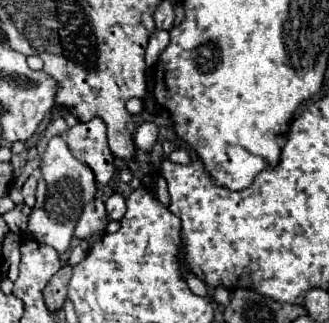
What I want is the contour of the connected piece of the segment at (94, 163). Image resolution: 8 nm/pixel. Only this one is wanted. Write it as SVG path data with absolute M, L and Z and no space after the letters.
M94 117L86 123L76 123L66 133L68 147L72 155L86 163L100 185L106 185L114 175L114 155L106 141L106 125L100 117Z

